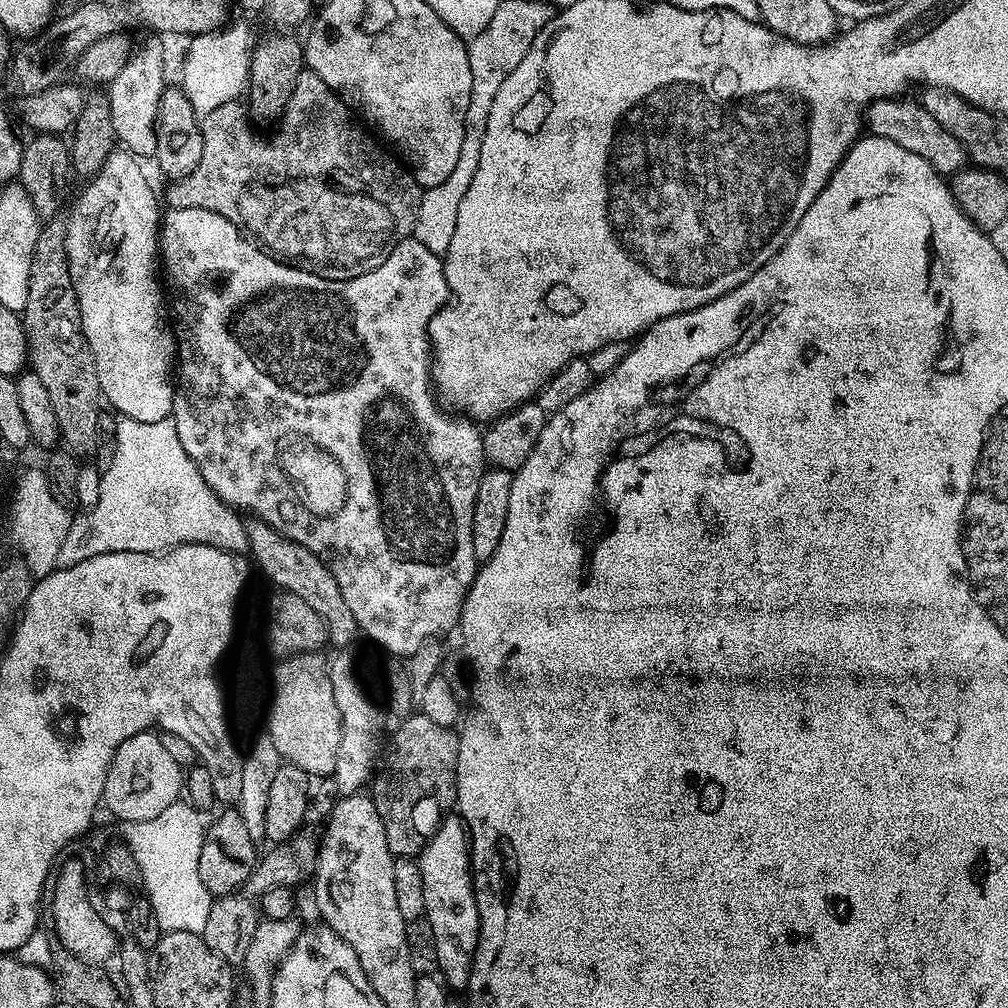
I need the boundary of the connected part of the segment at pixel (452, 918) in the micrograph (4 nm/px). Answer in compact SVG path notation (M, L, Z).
M448 814L420 852L422 890L426 897L423 919L433 931L438 950L439 975L449 989L467 989L472 973L472 959L480 937L480 915L472 889L472 853L468 829L459 815Z

